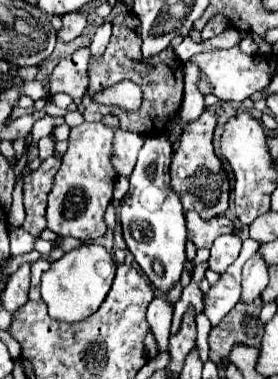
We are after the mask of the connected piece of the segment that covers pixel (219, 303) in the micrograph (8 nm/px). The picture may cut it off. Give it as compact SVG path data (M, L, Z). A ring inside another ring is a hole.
M253 239L243 241L243 249L237 257L237 261L221 275L217 285L211 287L207 295L207 305L205 305L205 315L213 325L219 325L221 319L239 303L241 295L241 267L245 265L247 259L251 259L261 243L255 243Z

